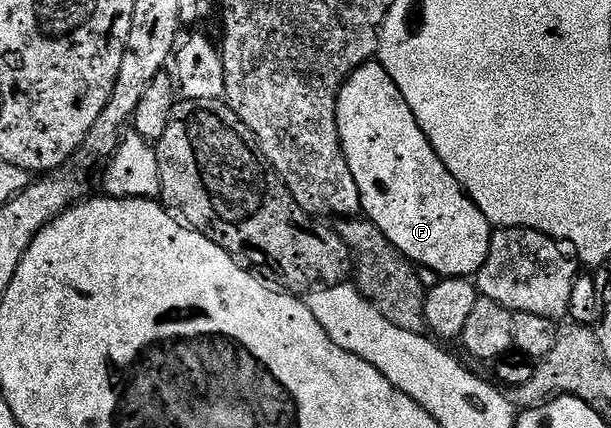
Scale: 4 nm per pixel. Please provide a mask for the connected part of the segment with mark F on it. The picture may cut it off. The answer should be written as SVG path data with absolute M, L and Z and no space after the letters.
M380 62L364 64L362 68L357 68L349 76L349 81L341 87L341 94L337 99L337 121L339 122L339 138L343 146L343 154L347 158L347 166L351 166L351 174L355 174L355 183L361 195L361 212L367 219L375 226L379 226L379 230L383 230L385 237L413 264L429 267L440 278L476 277L478 270L487 262L487 254L495 229L487 222L487 218L483 218L483 210L479 210L479 206L475 206L475 202L463 191L461 184L451 174L451 170L447 170L447 166L443 166L439 154L433 152L433 147L426 141L423 130L418 128L415 122L415 114L409 112L407 98L403 98L399 94L399 90L393 87L391 74L385 72L385 68Z

